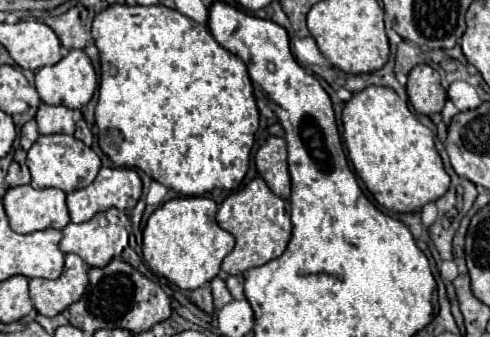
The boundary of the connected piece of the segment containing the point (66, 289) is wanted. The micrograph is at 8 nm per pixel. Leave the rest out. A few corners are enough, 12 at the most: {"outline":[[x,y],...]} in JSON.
{"outline":[[65,256],[57,280],[33,278],[29,292],[43,316],[57,316],[77,302],[89,266]]}

